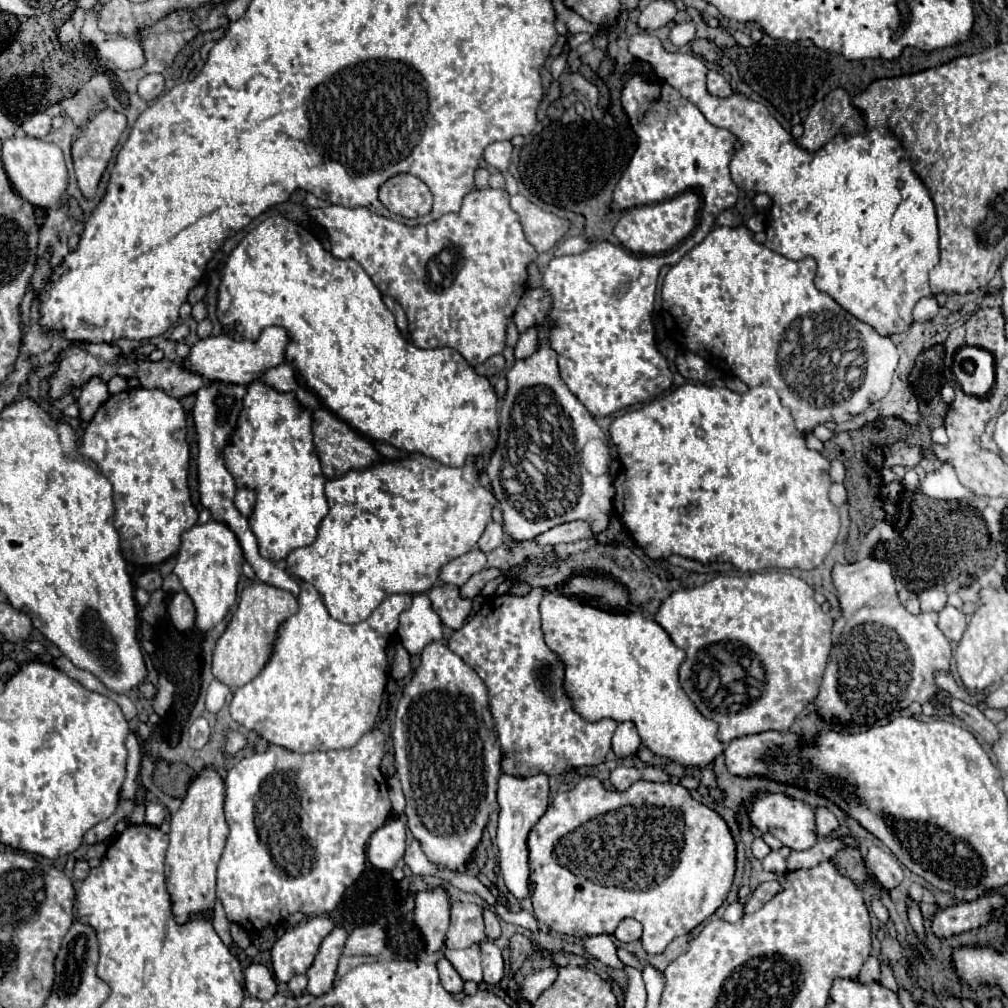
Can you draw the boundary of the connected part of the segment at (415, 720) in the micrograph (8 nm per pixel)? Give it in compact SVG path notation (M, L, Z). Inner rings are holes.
M437 641L427 645L421 653L419 669L403 687L391 737L395 743L395 769L407 799L405 815L411 833L433 863L455 871L465 871L471 853L481 841L481 831L489 821L489 805L491 801L497 801L497 781L501 775L501 749L489 711L485 683L443 643Z

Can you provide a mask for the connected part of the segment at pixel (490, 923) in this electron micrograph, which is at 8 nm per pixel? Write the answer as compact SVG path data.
M483 907L483 923L485 923L485 933L487 937L493 937L497 939L501 929L499 929L499 919L495 915L495 911L491 911L489 907Z

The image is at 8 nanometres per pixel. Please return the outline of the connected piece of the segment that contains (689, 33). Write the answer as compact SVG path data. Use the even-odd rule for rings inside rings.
M677 23L671 27L669 31L669 41L673 45L683 45L683 43L689 43L691 39L695 39L695 27L693 23Z

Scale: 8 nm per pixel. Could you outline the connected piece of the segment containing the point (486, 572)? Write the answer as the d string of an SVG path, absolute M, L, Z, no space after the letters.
M483 569L481 573L473 575L465 585L459 587L461 597L465 597L465 599L473 599L475 595L479 595L479 591L483 589L483 585L485 585L487 581L491 581L491 579L499 577L499 575L507 575L507 573L503 573L503 571L499 571L499 569Z

